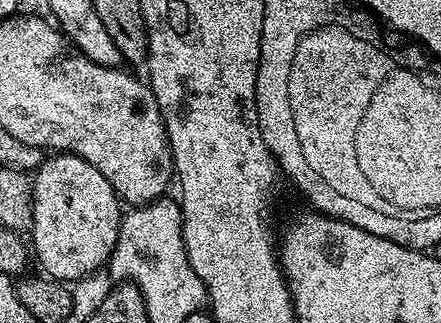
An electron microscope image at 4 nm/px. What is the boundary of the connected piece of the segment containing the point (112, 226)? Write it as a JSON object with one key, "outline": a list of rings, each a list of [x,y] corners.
{"outline":[[[55,152],[44,157],[31,178],[33,220],[29,246],[44,275],[56,282],[74,284],[87,274],[106,267],[117,244],[121,199],[93,164],[81,156]]]}

